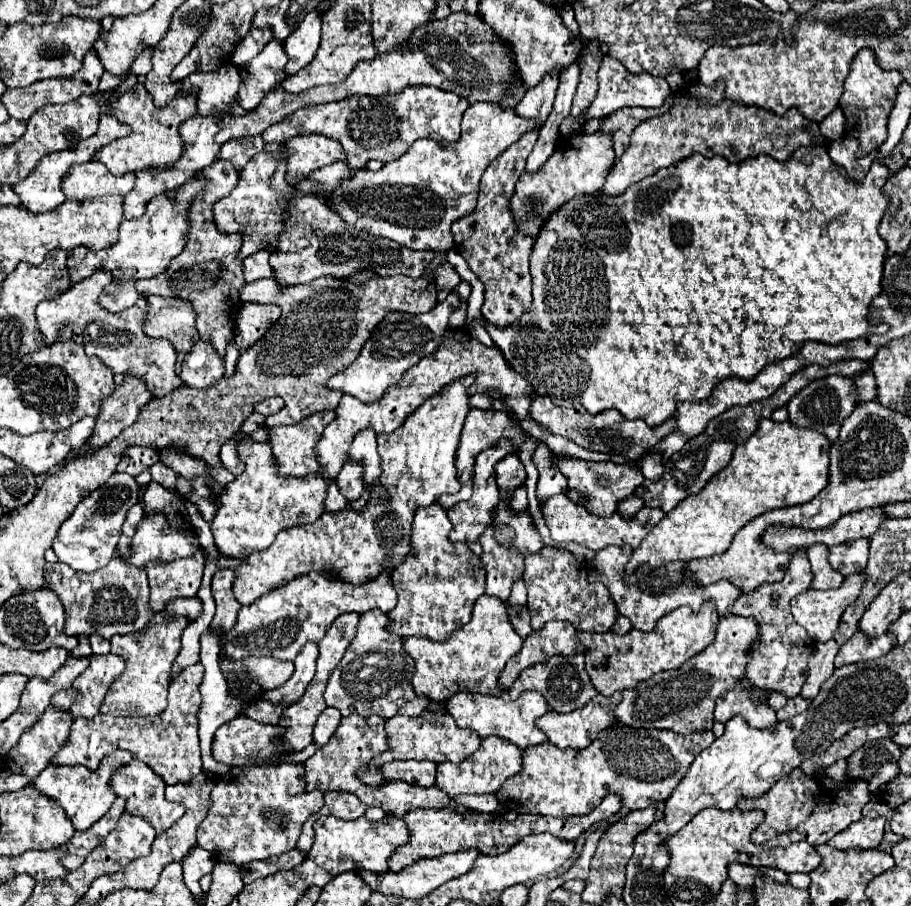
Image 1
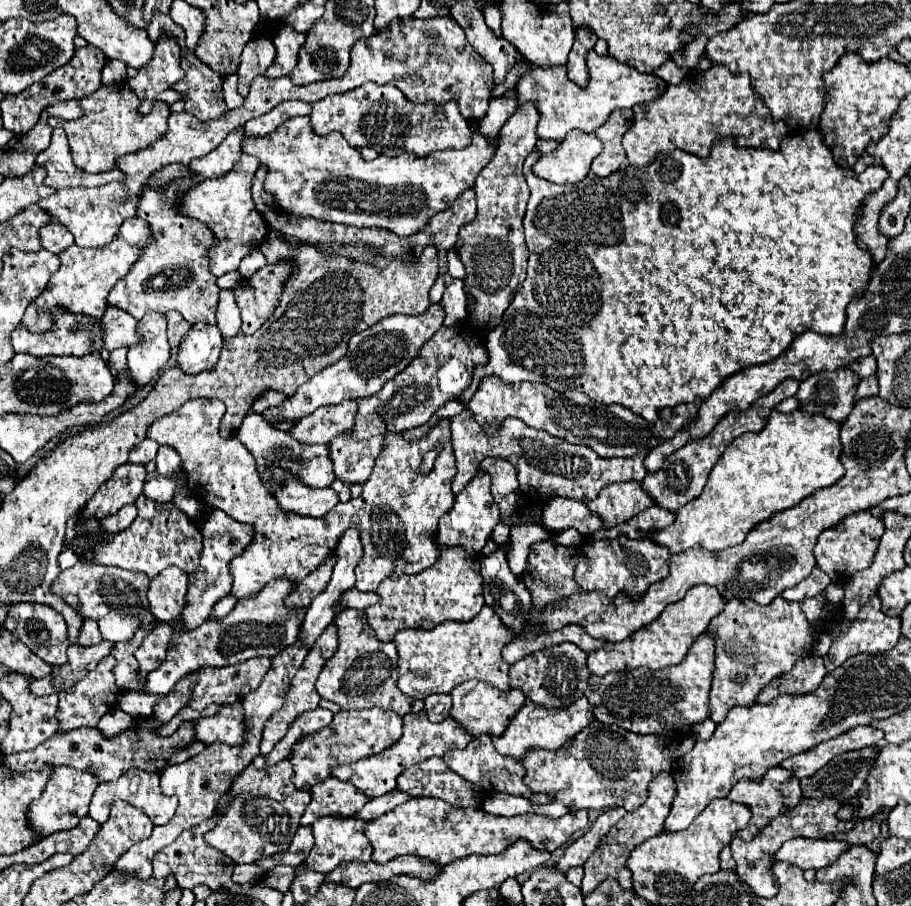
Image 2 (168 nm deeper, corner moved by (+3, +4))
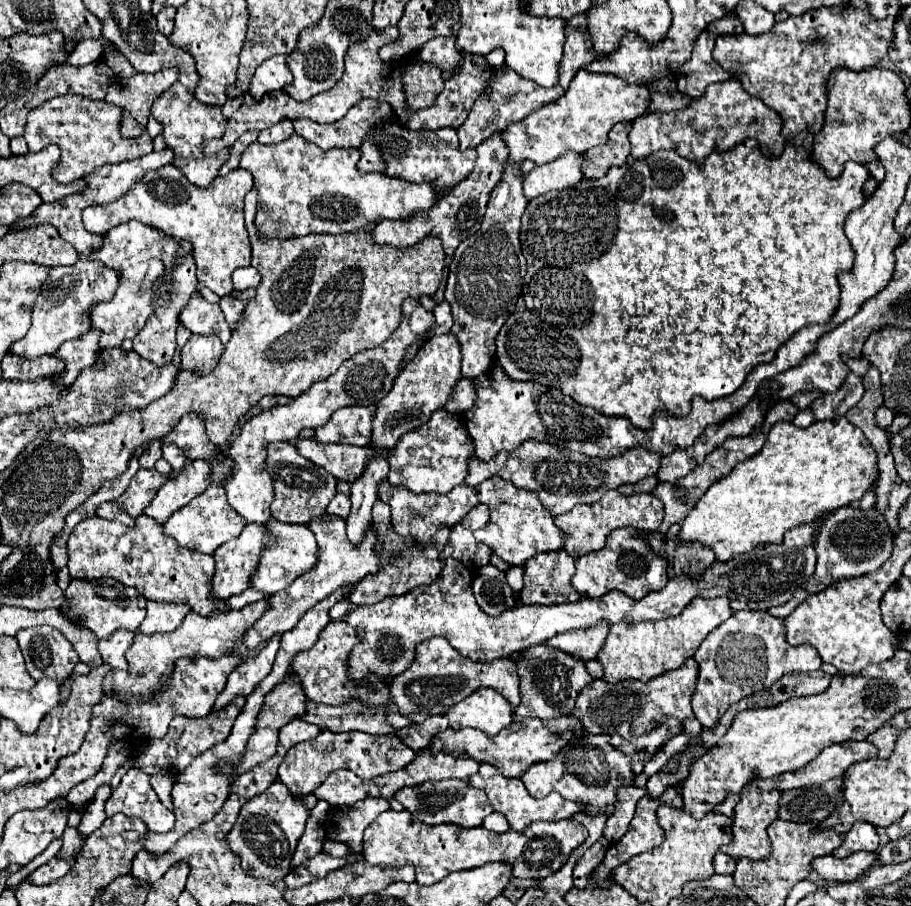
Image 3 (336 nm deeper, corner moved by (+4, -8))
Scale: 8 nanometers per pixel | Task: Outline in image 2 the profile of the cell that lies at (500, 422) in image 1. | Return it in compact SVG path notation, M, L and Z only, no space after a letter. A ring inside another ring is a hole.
M464 409L460 415L452 417L450 423L452 429L452 447L456 455L456 477L452 483L454 495L458 495L468 481L476 475L482 459L486 457L504 457L510 459L510 463L518 471L520 491L524 495L530 495L536 501L548 501L552 497L570 497L578 499L580 503L596 499L596 495L616 481L642 481L648 473L642 465L644 453L634 457L616 457L616 459L604 459L596 455L590 447L584 445L570 445L564 439L556 439L548 435L546 431L538 431L528 427L524 421L516 417L508 417L502 421L500 429L494 435L488 435L480 425L476 423L470 409Z

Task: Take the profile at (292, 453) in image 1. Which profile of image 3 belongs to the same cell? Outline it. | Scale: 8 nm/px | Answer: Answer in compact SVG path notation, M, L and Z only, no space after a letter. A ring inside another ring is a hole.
M343 407L331 419L315 429L321 443L349 443L365 447L371 441L371 421L377 407Z

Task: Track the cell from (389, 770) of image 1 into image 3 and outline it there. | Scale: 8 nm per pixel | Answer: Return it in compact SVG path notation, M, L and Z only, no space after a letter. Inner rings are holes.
M459 779L431 781L431 783L419 785L419 787L403 787L403 791L399 791L399 795L395 795L395 799L405 807L405 811L409 811L411 815L415 815L415 819L419 819L421 823L427 823L427 825L453 823L453 825L461 825L461 827L479 827L483 823L483 819L489 813L493 813L493 807L491 807L487 795L483 795L483 791L479 791Z

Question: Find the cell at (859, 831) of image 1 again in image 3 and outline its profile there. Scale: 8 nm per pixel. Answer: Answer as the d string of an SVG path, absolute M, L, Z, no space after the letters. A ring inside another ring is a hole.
M859 821L851 827L851 831L845 835L843 845L835 851L835 857L845 859L847 855L853 855L861 849L877 849L879 847L879 835L871 823Z

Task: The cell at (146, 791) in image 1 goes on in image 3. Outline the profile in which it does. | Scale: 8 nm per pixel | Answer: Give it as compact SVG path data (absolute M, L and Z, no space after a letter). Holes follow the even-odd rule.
M129 769L121 783L113 789L113 795L105 803L107 815L125 813L143 819L149 829L155 833L167 833L175 825L175 815L161 805L157 793L149 783L149 775L141 769Z

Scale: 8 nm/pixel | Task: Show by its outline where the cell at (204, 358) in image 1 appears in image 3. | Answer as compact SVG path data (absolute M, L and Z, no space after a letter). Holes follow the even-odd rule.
M191 335L181 349L181 365L187 371L207 375L219 363L223 347L215 335Z

